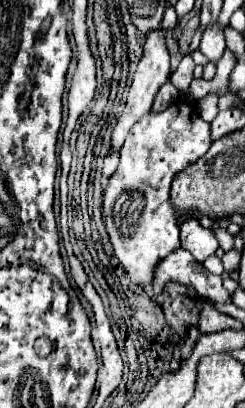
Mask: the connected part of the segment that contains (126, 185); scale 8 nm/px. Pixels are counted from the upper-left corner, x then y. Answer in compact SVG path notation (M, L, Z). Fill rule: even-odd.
M174 102L159 114L145 114L125 138L119 152L119 168L109 178L103 196L103 214L113 254L135 286L151 288L157 264L181 248L177 224L181 214L169 200L169 188L175 174L187 168L187 164L197 162L209 150L210 134L210 123L195 112L193 104Z

